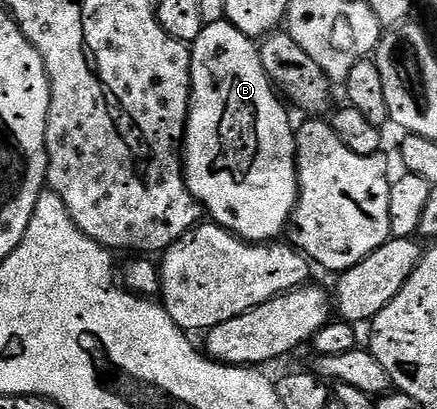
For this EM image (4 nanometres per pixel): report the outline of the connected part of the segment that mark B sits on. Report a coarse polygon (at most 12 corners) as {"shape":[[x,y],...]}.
{"shape":[[223,19],[189,46],[186,189],[270,243],[298,205],[295,122]]}

